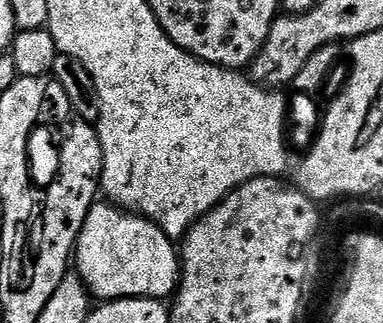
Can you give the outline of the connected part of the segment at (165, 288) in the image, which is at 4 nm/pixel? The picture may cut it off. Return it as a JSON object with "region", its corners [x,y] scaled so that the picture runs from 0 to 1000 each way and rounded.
{"region":[[[253,622],[230,650],[193,768],[193,839],[230,892],[232,916],[253,913],[253,929],[428,932],[457,916],[470,870],[470,793],[454,743],[394,678],[279,622]]]}

